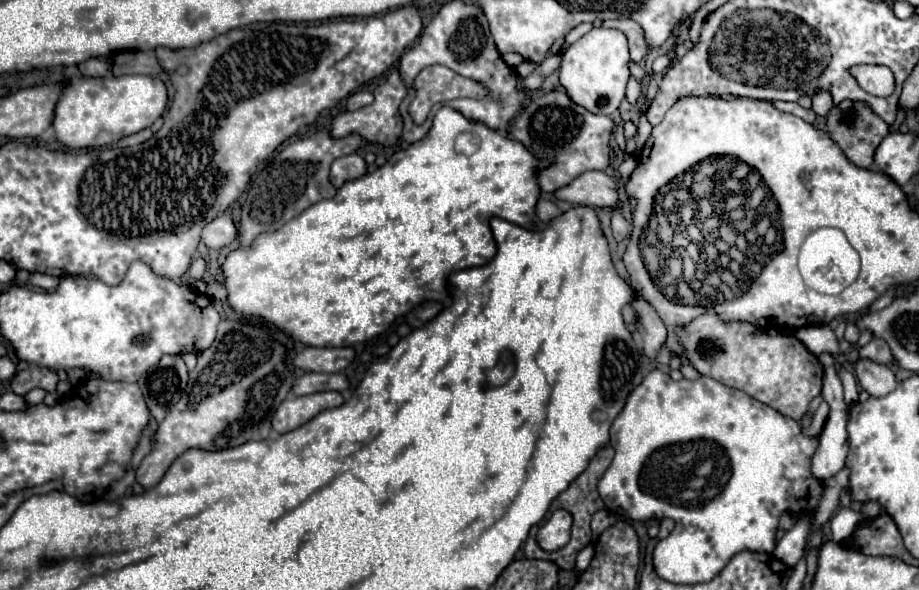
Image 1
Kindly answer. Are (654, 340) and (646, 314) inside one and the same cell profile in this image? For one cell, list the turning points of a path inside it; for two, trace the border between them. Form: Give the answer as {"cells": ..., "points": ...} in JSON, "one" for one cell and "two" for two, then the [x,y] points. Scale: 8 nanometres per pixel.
{"cells":"one","points":[[649,327]]}

